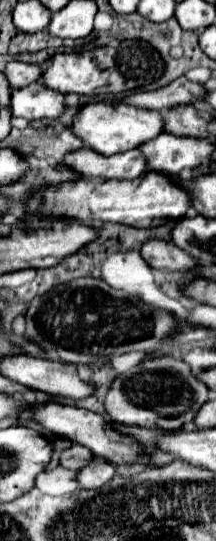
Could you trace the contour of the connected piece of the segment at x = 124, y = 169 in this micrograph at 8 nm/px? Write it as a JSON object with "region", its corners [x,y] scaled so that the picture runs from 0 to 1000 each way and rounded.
{"region":[[[384,272],[310,290],[310,305],[329,312],[356,312],[384,327],[477,331],[616,331],[681,312],[681,298],[644,275],[486,290],[431,275]]]}

